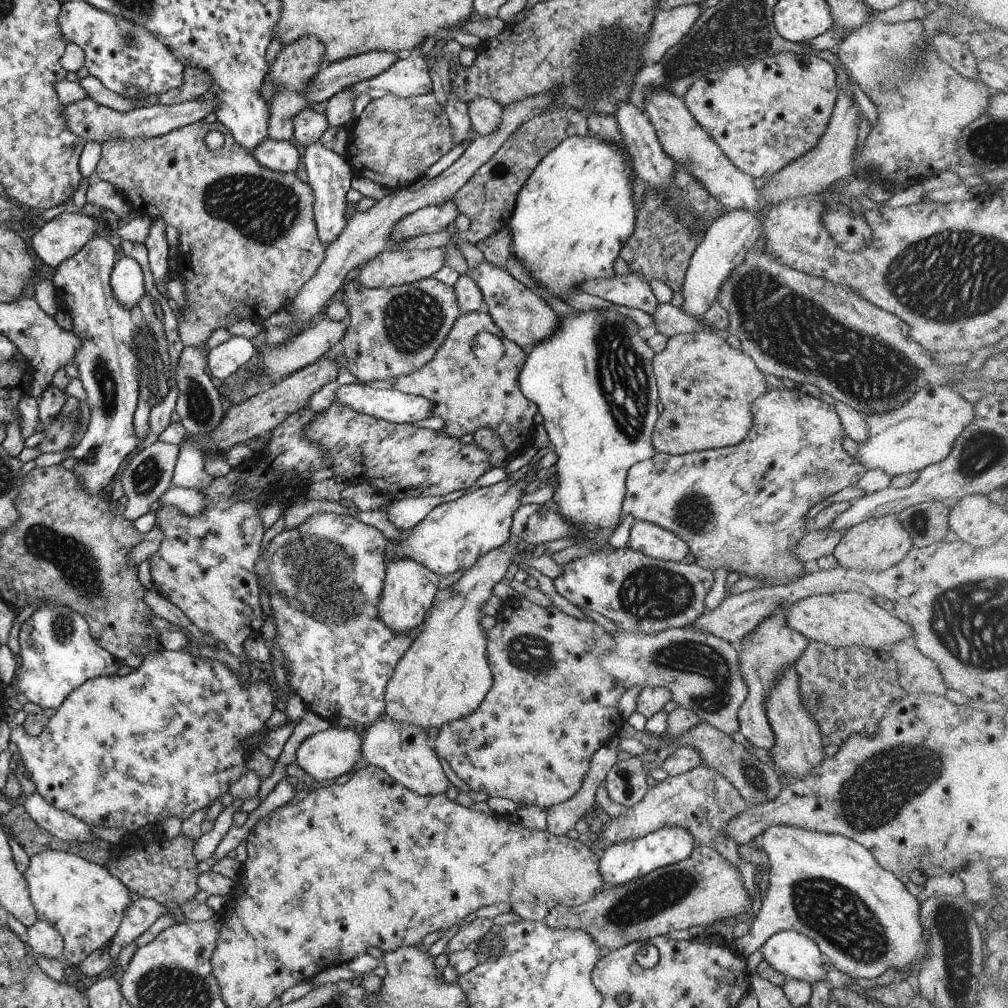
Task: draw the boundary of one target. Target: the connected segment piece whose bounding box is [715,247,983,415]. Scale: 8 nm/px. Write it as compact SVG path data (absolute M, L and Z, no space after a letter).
M751 247L747 249L747 252L744 252L743 260L738 265L735 265L733 270L730 270L725 280L722 280L719 285L718 296L715 302L719 303L726 312L728 320L726 335L733 334L739 340L740 351L749 356L759 369L759 372L762 372L764 376L773 374L776 378L789 378L791 382L795 382L796 387L799 387L801 384L813 384L813 386L819 388L820 392L824 392L826 396L851 407L853 411L857 411L861 415L880 415L886 411L903 406L903 404L923 387L941 385L942 387L951 388L955 380L962 382L965 378L970 380L983 378L983 376L977 376L977 371L970 372L966 370L965 364L944 365L943 363L935 362L932 355L933 352L928 351L925 347L920 347L910 338L910 328L904 320L901 320L898 316L886 310L877 308L874 304L859 296L855 291L852 291L847 285L831 284L821 276L811 276L809 273L792 269L789 265L781 264L777 259L774 259L765 249L754 250Z

